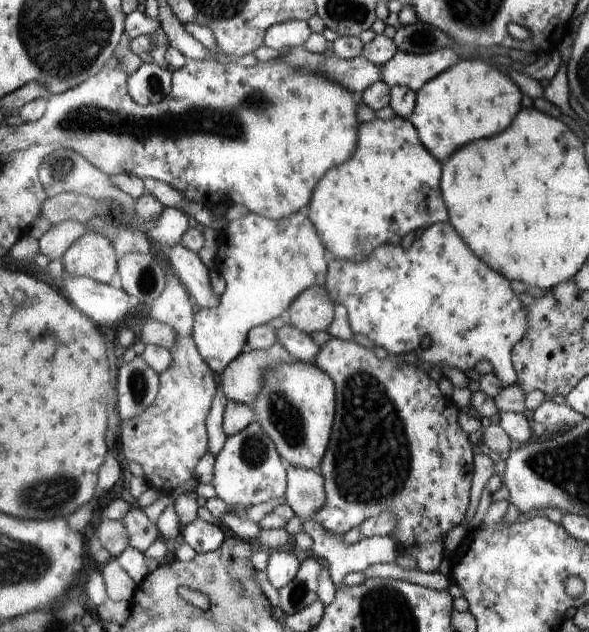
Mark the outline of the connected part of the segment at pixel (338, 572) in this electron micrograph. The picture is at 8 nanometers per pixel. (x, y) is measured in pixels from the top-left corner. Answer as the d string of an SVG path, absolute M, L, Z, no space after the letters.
M301 519L302 529L312 542L309 551L317 558L324 559L328 563L331 580L336 584L342 584L349 574L363 572L374 564L391 564L397 557L397 545L392 536L374 536L373 538L361 538L357 543L347 545L342 534L331 534L324 529L323 525L315 520Z

